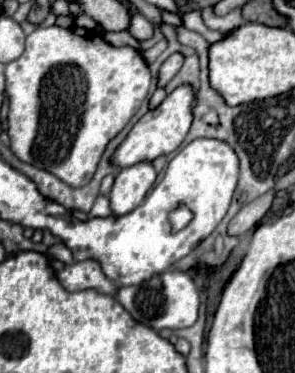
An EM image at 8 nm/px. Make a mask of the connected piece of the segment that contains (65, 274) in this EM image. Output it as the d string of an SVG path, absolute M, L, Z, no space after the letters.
M85 259L85 261L63 267L61 271L57 271L57 279L61 281L61 285L67 291L95 289L95 291L103 291L103 293L115 297L117 289L119 289L119 285L115 281L109 281L105 277L105 273L101 271L101 265L97 265L97 261L93 261L93 259Z

